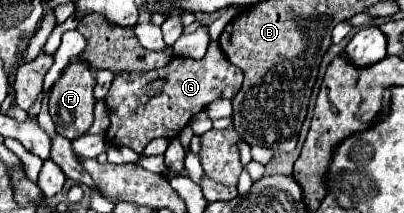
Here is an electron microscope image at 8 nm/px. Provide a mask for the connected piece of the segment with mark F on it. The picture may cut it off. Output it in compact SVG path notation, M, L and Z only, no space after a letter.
M74 58L66 70L62 72L62 76L56 80L56 84L50 88L50 100L48 100L48 112L56 124L56 130L60 136L68 138L68 140L74 140L82 134L88 132L88 128L92 126L92 110L94 110L94 104L96 104L96 98L92 94L94 90L94 84L96 84L96 76L94 72L90 70L88 62L80 62L80 58Z

